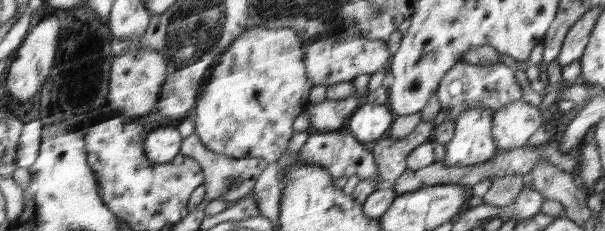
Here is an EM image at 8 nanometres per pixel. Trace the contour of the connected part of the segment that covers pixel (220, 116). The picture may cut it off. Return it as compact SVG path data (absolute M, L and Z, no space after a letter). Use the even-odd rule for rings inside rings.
M253 27L241 34L221 57L221 64L197 102L194 133L198 139L217 154L235 158L261 157L269 163L279 160L281 154L287 151L293 134L293 120L310 104L309 95L314 84L308 77L304 56L305 44L299 33L291 28Z

